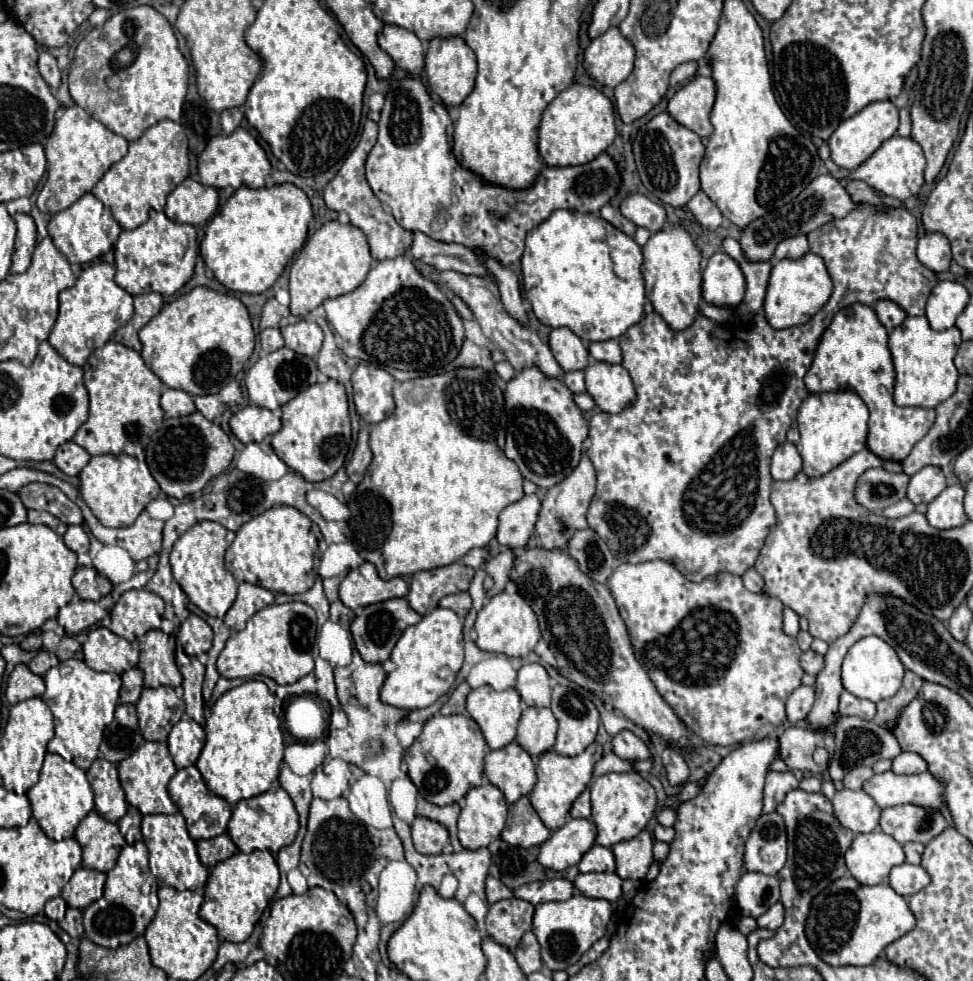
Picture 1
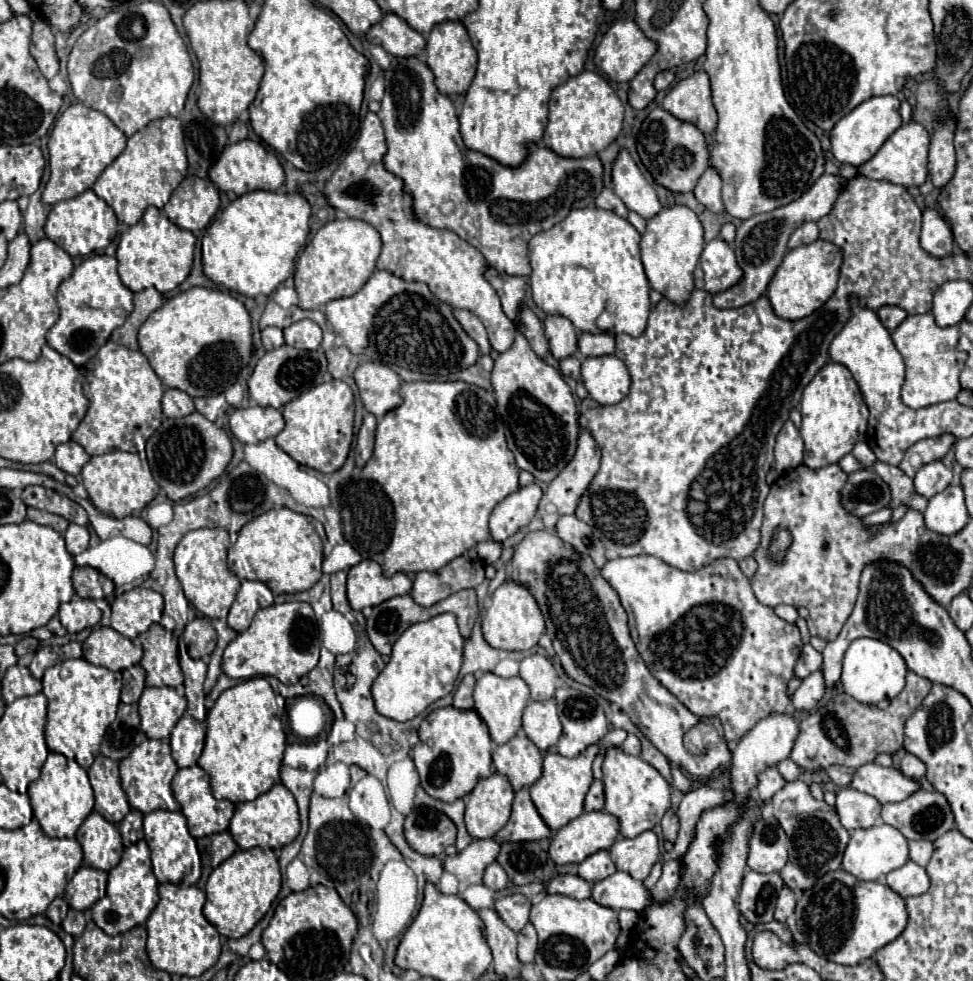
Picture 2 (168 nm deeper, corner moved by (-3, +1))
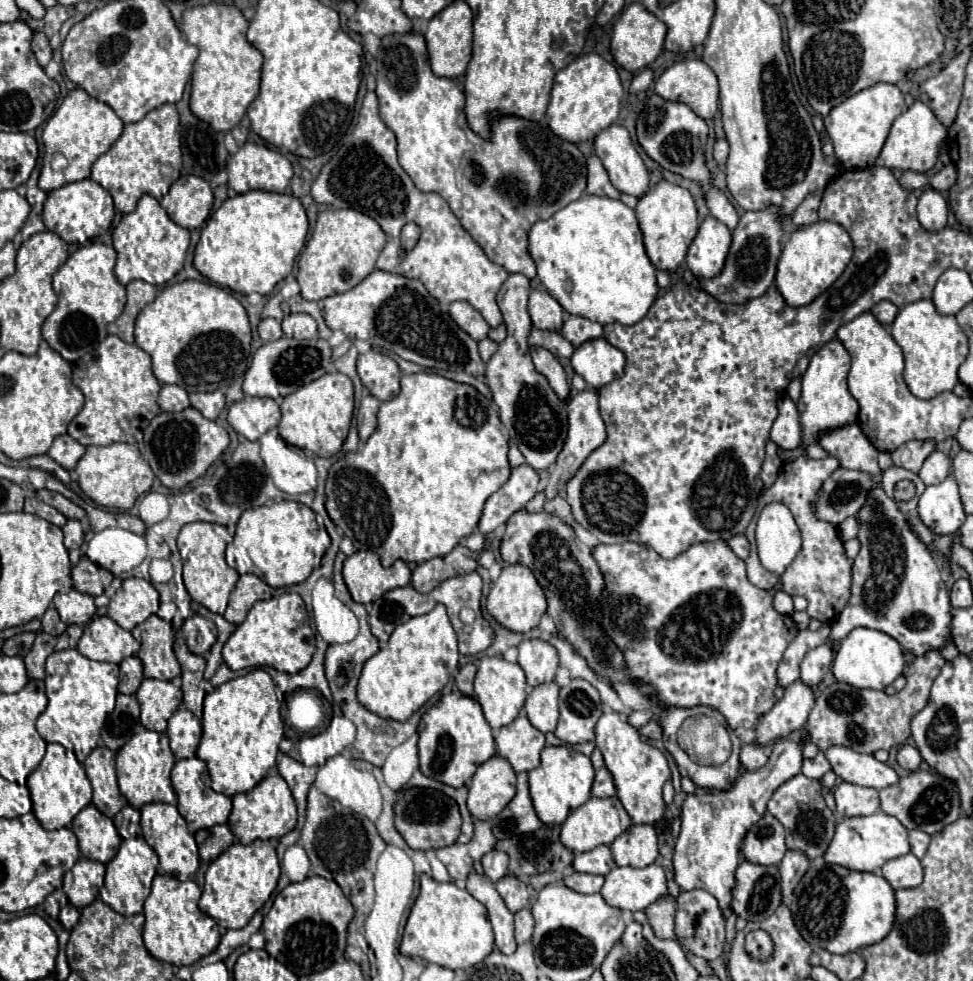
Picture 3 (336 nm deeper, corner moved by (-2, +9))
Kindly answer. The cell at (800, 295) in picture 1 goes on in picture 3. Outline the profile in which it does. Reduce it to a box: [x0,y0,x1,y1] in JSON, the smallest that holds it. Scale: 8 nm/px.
[775,222,853,306]

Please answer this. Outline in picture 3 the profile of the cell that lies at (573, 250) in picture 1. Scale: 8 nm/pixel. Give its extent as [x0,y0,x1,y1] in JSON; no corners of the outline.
[529,194,659,324]

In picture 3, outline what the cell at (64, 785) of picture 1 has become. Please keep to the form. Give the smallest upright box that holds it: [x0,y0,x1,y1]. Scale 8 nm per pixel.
[27,744,91,830]

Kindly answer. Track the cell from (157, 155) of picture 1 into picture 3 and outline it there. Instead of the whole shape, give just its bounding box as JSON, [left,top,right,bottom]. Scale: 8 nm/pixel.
[91,104,181,214]

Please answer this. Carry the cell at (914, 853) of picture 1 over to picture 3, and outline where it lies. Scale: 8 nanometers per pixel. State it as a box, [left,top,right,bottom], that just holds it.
[909,830,929,860]

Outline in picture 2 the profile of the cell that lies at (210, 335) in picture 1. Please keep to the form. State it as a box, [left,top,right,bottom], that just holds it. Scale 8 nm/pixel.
[138,288,252,396]

